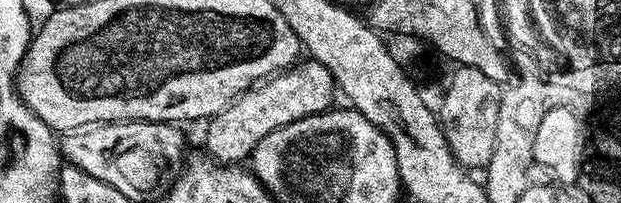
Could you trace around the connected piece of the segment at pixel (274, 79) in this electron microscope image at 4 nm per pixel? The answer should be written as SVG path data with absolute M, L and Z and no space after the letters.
M300 60L294 66L288 66L286 70L280 70L243 91L220 114L212 116L206 123L206 153L220 164L242 163L250 157L253 148L265 140L265 136L269 136L269 132L285 124L293 124L293 120L332 109L331 97L336 97L336 94L335 78L329 68L314 60Z

